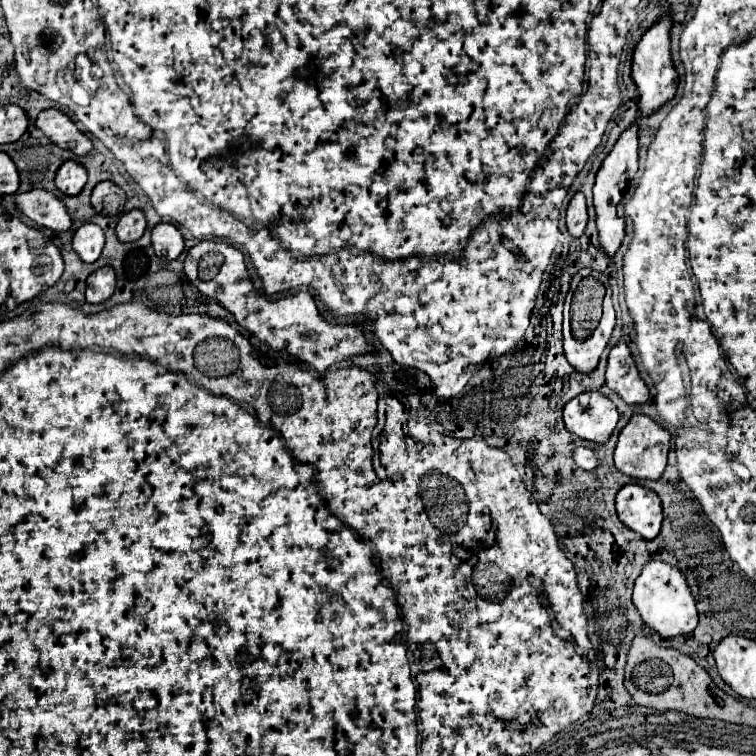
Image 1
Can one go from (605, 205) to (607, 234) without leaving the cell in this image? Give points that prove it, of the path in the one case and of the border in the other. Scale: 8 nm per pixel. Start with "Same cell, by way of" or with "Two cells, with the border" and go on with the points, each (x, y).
Same cell, by way of (605, 220)

